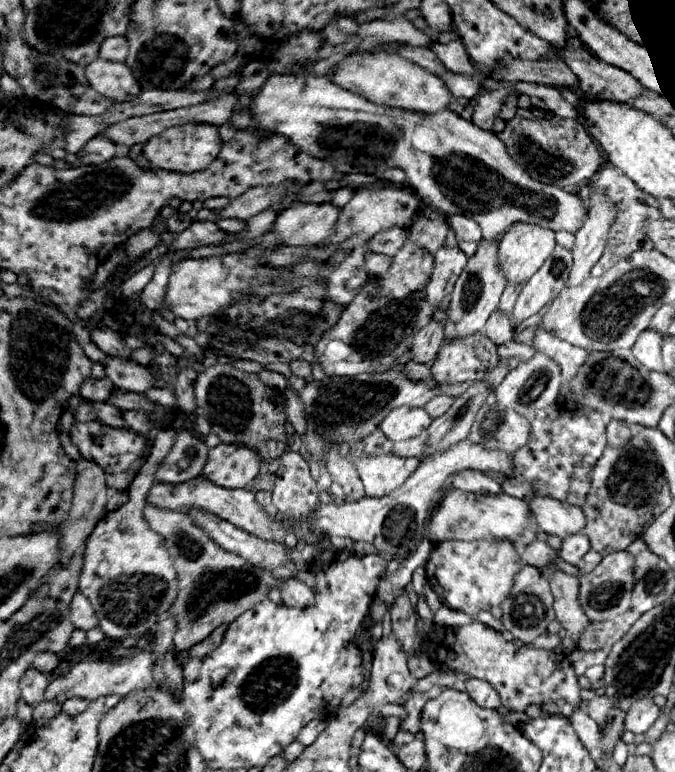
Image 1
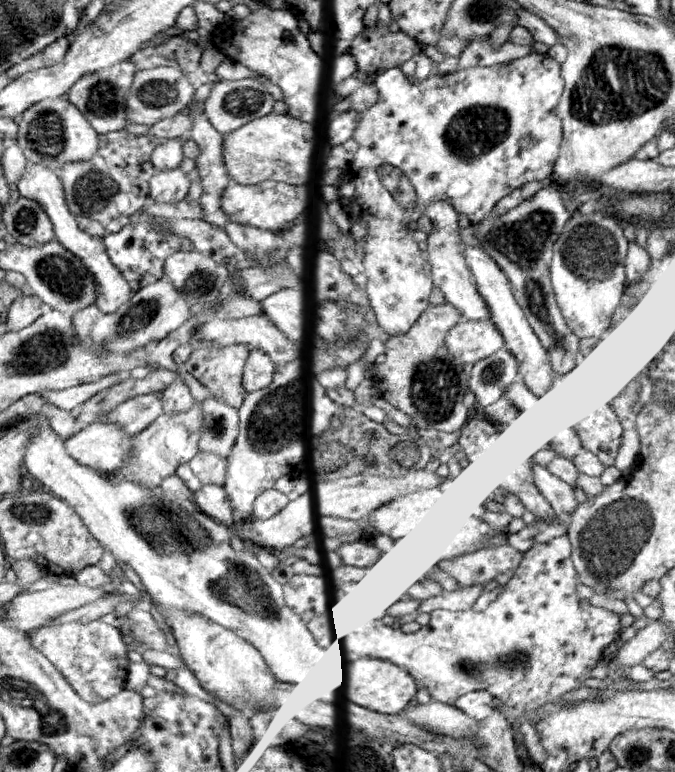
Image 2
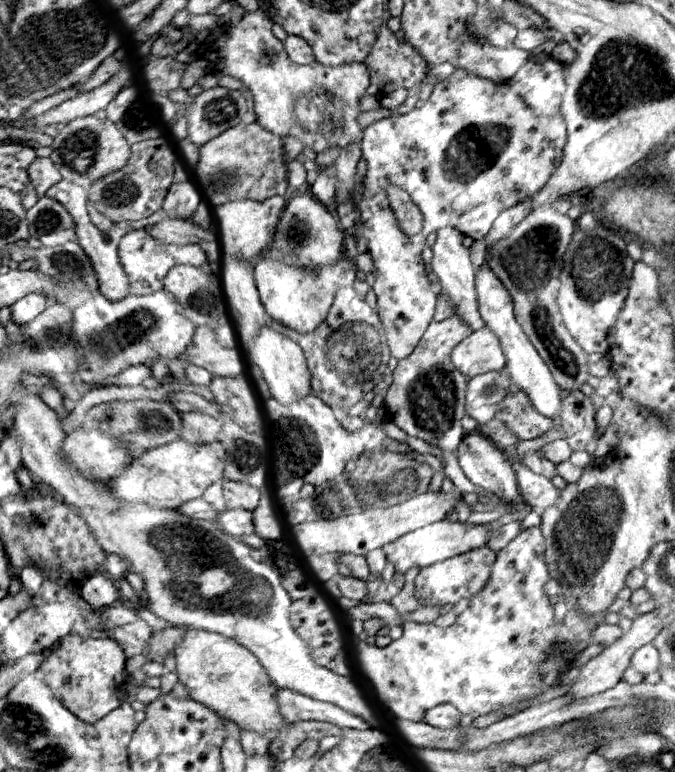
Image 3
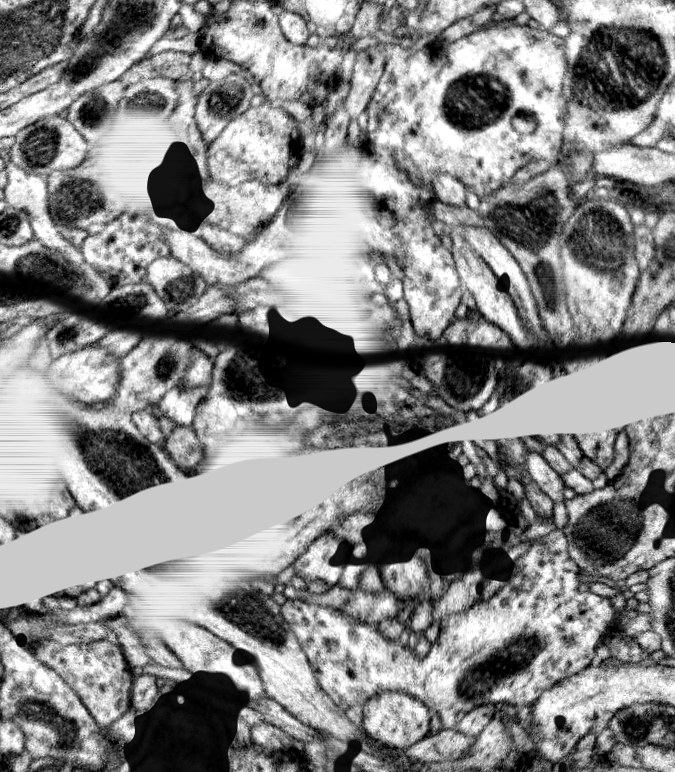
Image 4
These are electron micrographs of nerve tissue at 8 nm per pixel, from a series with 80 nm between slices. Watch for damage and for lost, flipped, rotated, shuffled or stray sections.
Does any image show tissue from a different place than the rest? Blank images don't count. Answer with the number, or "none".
none

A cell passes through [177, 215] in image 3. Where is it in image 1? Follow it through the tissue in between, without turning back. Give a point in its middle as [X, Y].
[558, 518]

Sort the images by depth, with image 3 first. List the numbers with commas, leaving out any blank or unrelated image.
3, 2, 4, 1

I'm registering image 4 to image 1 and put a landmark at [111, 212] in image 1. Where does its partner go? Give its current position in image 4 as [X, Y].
[482, 642]

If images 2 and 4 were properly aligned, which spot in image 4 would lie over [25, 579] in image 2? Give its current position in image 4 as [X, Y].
[4, 533]

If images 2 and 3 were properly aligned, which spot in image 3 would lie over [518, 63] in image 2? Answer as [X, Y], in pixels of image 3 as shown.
[524, 69]

